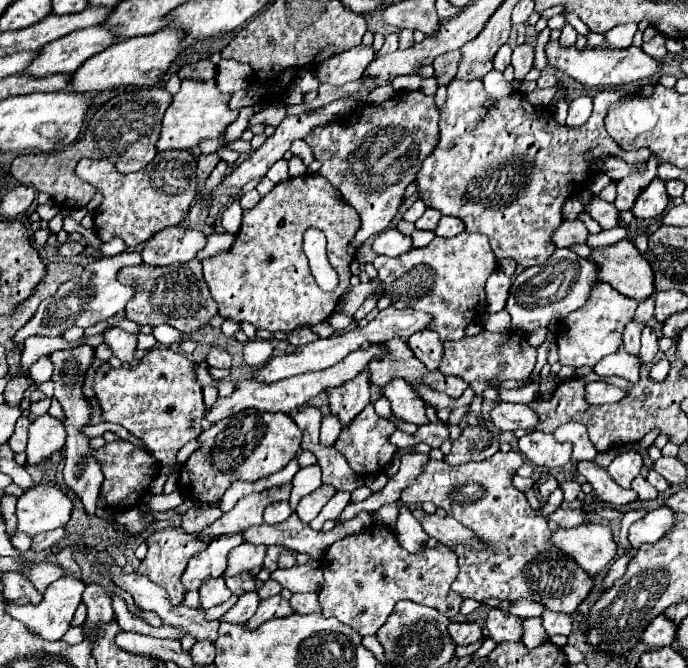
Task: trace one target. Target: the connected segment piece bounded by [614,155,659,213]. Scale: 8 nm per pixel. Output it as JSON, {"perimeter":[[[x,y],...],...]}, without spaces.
{"perimeter":[[[651,155],[644,173],[634,173],[634,175],[628,175],[628,177],[624,177],[624,179],[618,181],[618,197],[616,197],[614,205],[616,205],[616,209],[620,213],[622,211],[628,211],[634,205],[634,201],[644,191],[644,187],[648,187],[648,183],[656,177],[656,169],[658,169],[658,166],[657,157]]]}

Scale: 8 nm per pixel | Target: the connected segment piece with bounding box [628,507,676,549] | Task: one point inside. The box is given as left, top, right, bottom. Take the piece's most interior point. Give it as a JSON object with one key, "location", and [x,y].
{"location":[649,529]}

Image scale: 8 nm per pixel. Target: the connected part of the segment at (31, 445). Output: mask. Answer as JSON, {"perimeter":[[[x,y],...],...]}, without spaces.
{"perimeter":[[[40,415],[30,425],[30,439],[26,447],[26,467],[46,463],[66,443],[66,429],[60,419]]]}

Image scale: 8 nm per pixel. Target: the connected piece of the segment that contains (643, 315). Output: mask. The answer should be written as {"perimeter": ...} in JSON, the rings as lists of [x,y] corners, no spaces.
{"perimeter":[[[656,293],[650,295],[648,299],[644,299],[644,301],[638,303],[638,309],[636,309],[636,317],[634,317],[634,319],[646,323],[648,319],[654,317],[654,297],[656,297]]]}

